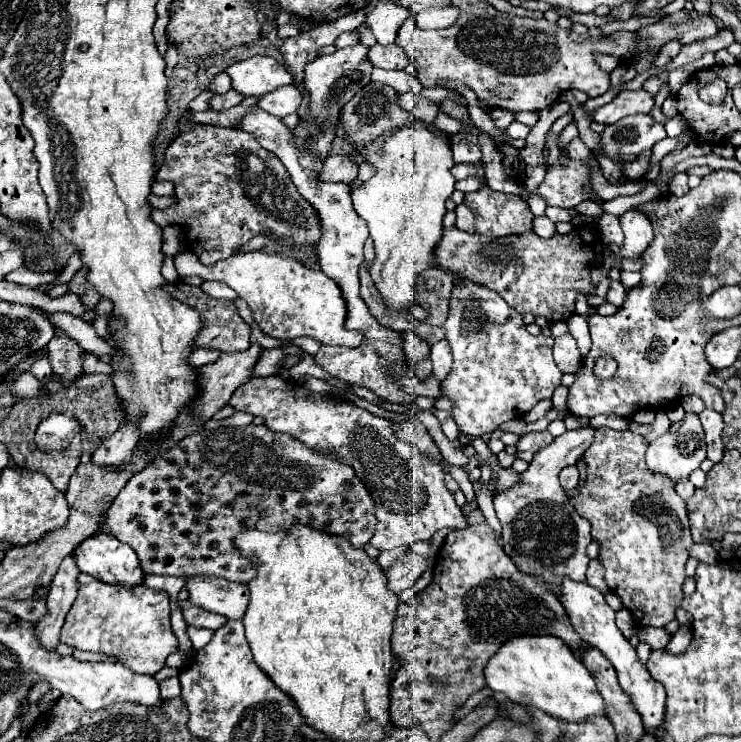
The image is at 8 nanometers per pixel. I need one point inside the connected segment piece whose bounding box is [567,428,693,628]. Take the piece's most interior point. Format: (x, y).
(641, 523)

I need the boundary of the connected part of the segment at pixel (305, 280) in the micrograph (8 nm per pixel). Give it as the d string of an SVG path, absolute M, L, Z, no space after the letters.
M185 250L175 256L175 268L179 276L199 276L205 282L217 280L233 288L237 296L249 304L261 332L273 338L293 340L297 336L311 336L323 344L341 346L359 346L363 340L363 334L343 328L347 308L339 286L321 270L295 262L295 258L267 254L267 250L251 250L219 260L213 266L203 266L193 252Z

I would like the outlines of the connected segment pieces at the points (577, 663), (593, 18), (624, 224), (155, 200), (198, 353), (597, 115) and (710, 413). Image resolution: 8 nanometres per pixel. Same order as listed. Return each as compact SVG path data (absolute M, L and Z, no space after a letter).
M517 636L517 638L513 638L505 646L501 646L501 650L495 656L491 656L489 662L485 664L485 682L493 692L501 692L507 698L511 698L513 702L529 704L533 708L539 708L539 710L551 714L553 718L565 720L565 722L589 722L591 716L593 718L607 716L603 696L599 694L593 676L583 666L583 662L573 656L571 648L555 636Z
M594 12L587 14L571 14L571 16L567 16L567 18L569 18L573 24L575 24L575 22L579 22L579 24L583 24L588 28L599 27L601 24L613 21L611 14L601 17L597 16Z
M629 210L621 216L621 228L625 234L625 242L621 250L615 254L617 258L631 258L631 256L641 256L647 246L653 242L653 224L651 220L639 212L639 210Z
M151 194L148 200L151 206L153 206L153 208L155 209L164 209L165 207L170 207L178 202L176 196L161 197L161 196L156 196L154 194Z
M195 348L193 350L193 354L189 356L189 364L191 366L195 366L195 368L199 368L199 366L203 366L203 364L209 364L209 362L215 362L215 360L219 360L219 350L207 350L207 348Z
M623 90L609 104L593 112L593 120L599 124L613 124L631 114L649 114L653 108L653 96L645 90Z
M705 408L699 418L707 434L707 458L719 462L723 456L723 418L719 412L709 408Z

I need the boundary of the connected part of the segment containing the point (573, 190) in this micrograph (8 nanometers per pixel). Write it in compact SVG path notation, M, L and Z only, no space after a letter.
M557 160L553 166L547 168L545 180L535 190L547 206L557 208L575 208L585 200L595 200L593 184L591 184L591 166L577 160L567 160L561 164Z

